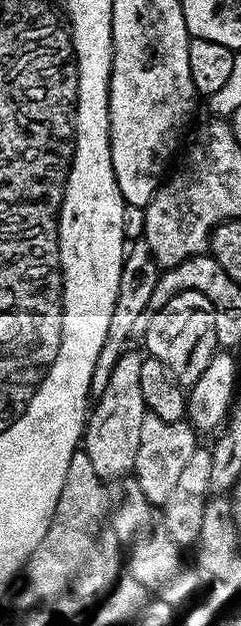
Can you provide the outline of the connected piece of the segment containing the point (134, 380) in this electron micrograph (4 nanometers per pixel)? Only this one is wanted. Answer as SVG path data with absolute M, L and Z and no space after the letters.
M133 349L124 351L123 356L113 365L113 377L109 386L94 400L90 408L87 425L83 428L81 450L87 454L90 470L104 481L122 480L135 470L137 448L141 442L141 421L149 413L141 397L141 365L144 356Z

